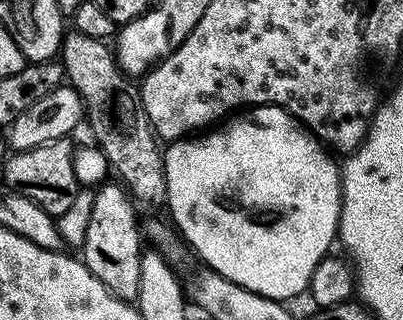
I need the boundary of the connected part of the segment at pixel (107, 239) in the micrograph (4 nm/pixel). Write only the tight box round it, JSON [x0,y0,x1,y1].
[81,183,145,303]

